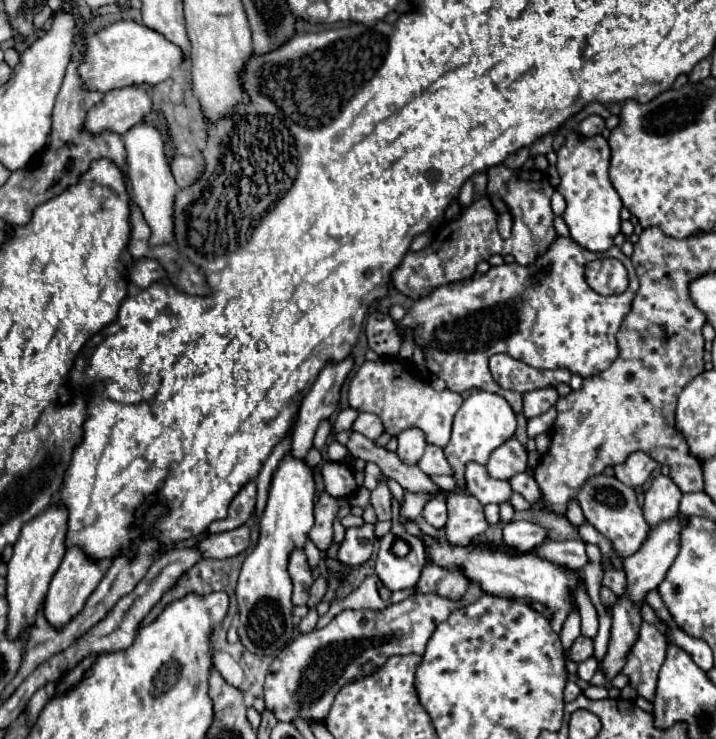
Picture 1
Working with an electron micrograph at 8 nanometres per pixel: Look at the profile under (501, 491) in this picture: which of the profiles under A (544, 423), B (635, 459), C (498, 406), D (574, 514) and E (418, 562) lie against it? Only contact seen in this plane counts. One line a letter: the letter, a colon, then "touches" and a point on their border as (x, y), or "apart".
A: apart
B: apart
C: touches (464, 472)
D: apart
E: apart

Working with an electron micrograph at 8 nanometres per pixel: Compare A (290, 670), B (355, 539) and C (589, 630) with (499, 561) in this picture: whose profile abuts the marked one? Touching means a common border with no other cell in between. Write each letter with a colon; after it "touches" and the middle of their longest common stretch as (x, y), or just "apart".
A: touches (477, 586)
B: apart
C: touches (577, 593)

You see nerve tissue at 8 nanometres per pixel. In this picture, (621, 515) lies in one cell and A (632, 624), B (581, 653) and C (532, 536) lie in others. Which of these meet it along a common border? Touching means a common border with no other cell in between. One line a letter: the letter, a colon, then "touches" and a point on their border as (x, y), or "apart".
A: touches (640, 546)
B: apart
C: apart

